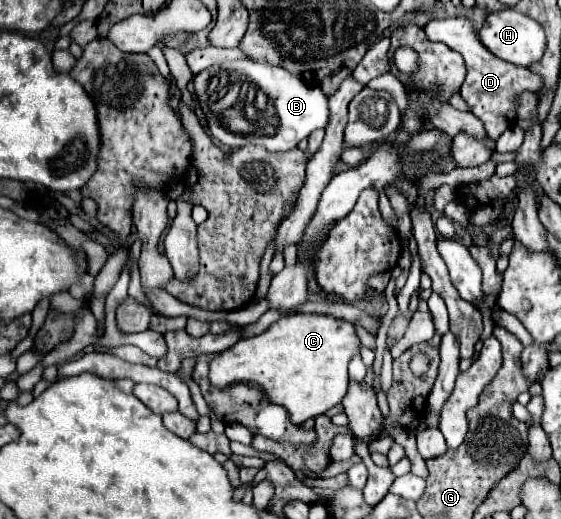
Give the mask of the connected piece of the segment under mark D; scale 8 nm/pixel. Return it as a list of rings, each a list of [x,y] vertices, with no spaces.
[[[467,17],[433,19],[427,23],[425,31],[431,41],[441,41],[441,43],[449,45],[453,51],[463,55],[465,65],[467,65],[467,77],[461,85],[461,97],[465,99],[469,111],[481,119],[489,139],[497,141],[507,127],[515,125],[515,115],[517,115],[521,93],[541,91],[541,77],[533,75],[533,71],[529,71],[525,67],[511,65],[511,63],[495,57],[485,45],[479,43],[479,37],[473,31],[473,25]]]

